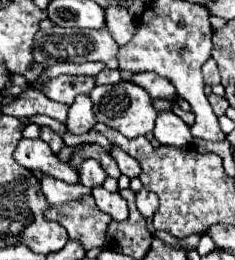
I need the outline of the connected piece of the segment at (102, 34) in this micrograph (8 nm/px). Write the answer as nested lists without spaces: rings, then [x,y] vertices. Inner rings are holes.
[[[53,26],[49,30],[39,30],[39,34],[35,34],[35,60],[37,62],[45,62],[45,66],[53,66],[57,62],[73,62],[73,64],[83,64],[89,60],[99,60],[105,62],[107,68],[117,68],[117,42],[113,40],[113,36],[103,28],[103,30],[75,30],[75,28],[59,28]]]

